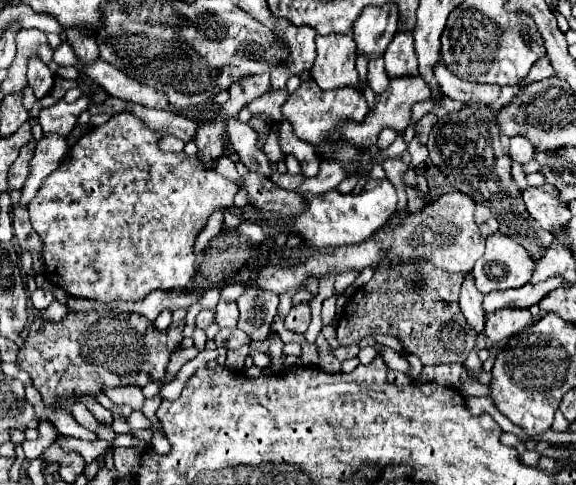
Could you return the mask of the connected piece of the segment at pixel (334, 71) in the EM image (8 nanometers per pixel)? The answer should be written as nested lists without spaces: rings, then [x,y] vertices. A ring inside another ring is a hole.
[[[353,31],[349,33],[331,33],[325,37],[317,37],[317,59],[311,67],[311,75],[317,81],[317,85],[321,89],[341,89],[341,87],[353,87],[357,91],[361,91],[361,81],[357,77],[357,69],[355,69],[355,59],[357,59],[357,49],[355,49],[355,41],[353,41]]]

